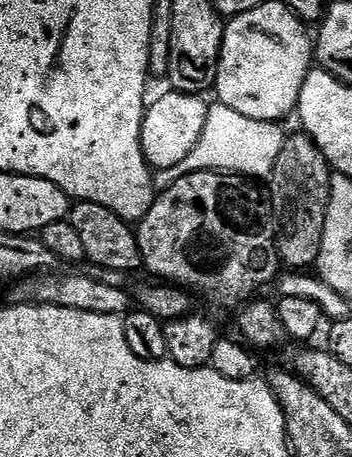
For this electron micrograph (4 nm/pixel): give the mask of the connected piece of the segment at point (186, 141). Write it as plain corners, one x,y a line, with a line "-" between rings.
176,89
170,92
153,99
143,117
142,153
148,165
157,171
172,169
193,151
197,140
201,139
210,109
210,104
200,94
182,93

